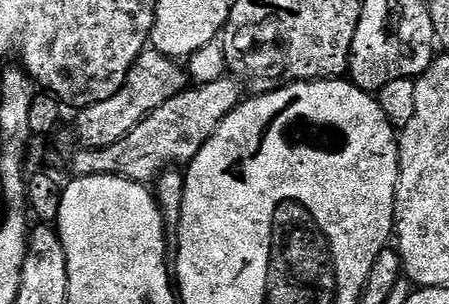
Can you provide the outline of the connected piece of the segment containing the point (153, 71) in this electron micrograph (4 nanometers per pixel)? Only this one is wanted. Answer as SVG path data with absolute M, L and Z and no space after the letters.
M145 52L132 65L130 72L124 77L124 83L106 100L93 106L85 106L76 118L76 134L80 137L79 145L84 148L106 148L114 144L114 140L122 140L138 123L154 108L166 104L186 86L186 74L179 61L159 54Z

